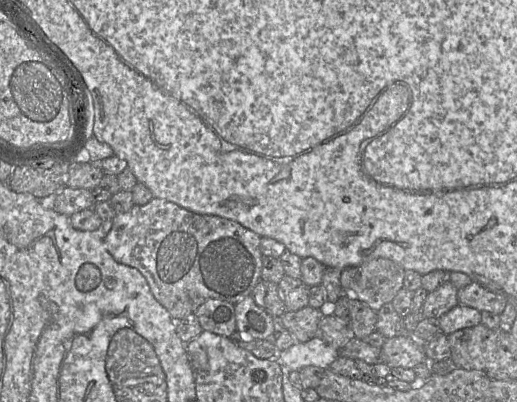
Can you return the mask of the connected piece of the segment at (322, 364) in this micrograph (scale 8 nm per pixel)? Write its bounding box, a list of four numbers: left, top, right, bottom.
[278,335,339,371]

